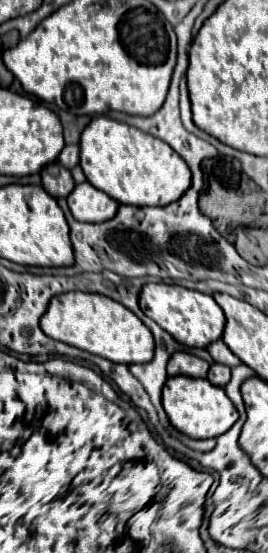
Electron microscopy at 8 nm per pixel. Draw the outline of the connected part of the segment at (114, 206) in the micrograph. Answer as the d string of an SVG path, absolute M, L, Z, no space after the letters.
M81 183L73 189L73 193L67 197L69 209L77 221L89 221L89 223L103 223L107 219L113 219L113 215L119 209L119 203L113 201L103 191L95 189L89 183Z

